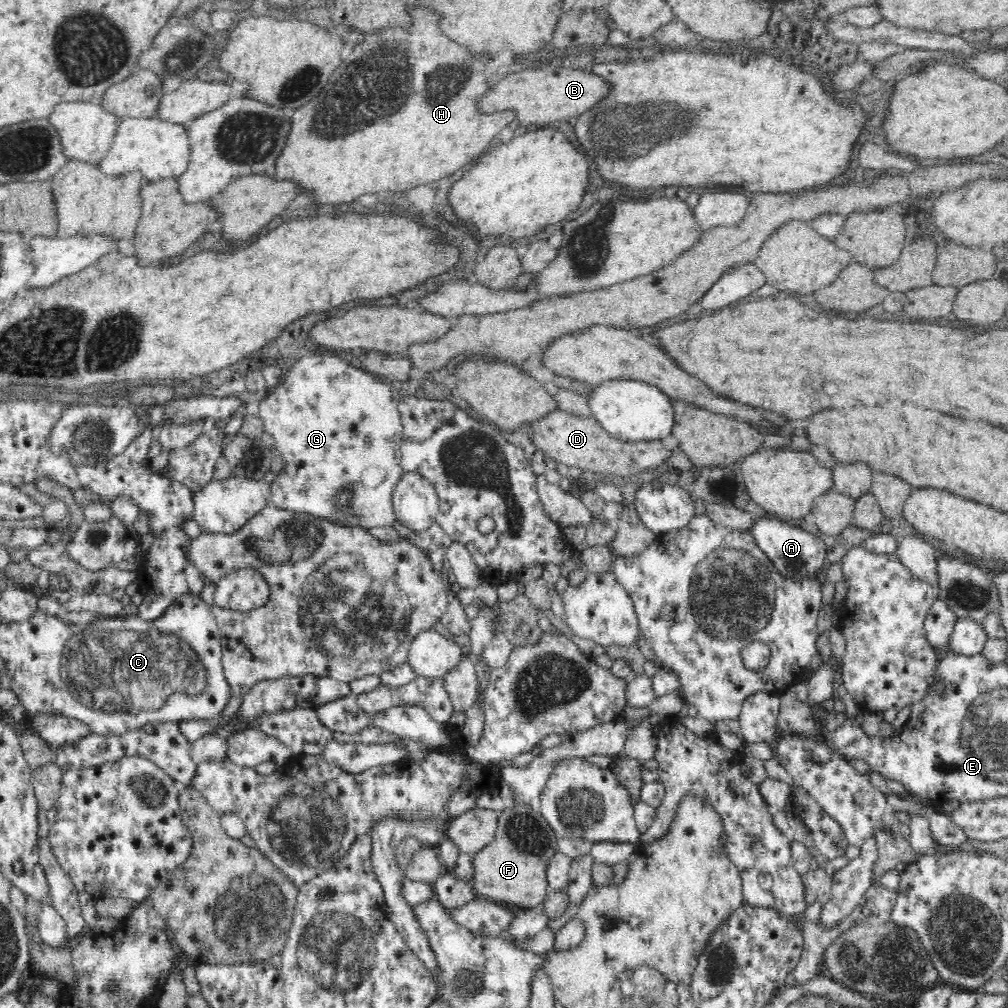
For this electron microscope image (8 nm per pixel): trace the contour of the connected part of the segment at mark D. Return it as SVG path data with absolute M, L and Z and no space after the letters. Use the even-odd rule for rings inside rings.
M553 410L536 420L531 420L526 430L532 444L540 452L544 452L562 464L575 466L576 472L583 470L601 472L611 479L618 478L619 480L621 477L644 473L648 468L658 466L670 455L659 440L622 441L604 430L604 427L596 422L596 417L592 420L580 418L564 410Z

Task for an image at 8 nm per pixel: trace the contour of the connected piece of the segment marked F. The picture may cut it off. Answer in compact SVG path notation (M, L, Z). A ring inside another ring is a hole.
M511 804L499 814L497 840L475 856L474 887L480 898L531 909L547 899L546 868L556 852L557 837L534 805Z

